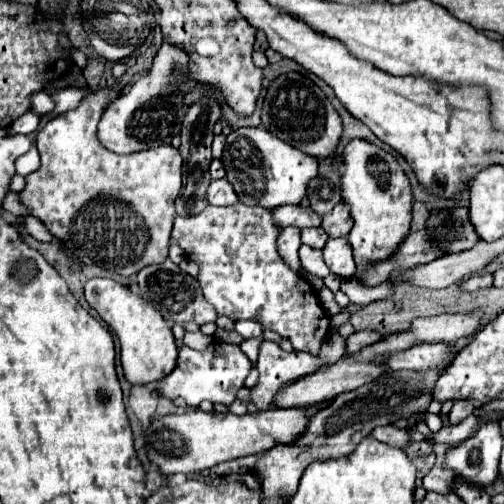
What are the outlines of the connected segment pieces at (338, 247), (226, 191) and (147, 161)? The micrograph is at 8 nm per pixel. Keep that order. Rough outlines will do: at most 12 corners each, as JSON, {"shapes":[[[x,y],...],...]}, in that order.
{"shapes":[[[328,238],[324,262],[332,274],[352,278],[356,264],[346,238]],[[212,180],[206,194],[214,206],[230,206],[238,200],[232,184]],[[116,86],[36,136],[22,206],[82,262],[168,256],[182,156],[120,156],[96,126]]]}

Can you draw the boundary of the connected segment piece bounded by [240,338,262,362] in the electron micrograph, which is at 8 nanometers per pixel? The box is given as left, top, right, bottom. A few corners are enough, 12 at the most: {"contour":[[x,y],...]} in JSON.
{"contour":[[244,340],[240,344],[252,362],[258,358],[258,346],[262,340]]}

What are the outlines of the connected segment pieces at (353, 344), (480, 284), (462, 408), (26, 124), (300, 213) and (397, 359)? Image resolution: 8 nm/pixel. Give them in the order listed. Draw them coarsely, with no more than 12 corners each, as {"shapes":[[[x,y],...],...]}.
{"shapes":[[[372,330],[354,332],[346,340],[346,354],[378,342],[382,336]],[[478,274],[460,282],[462,290],[476,292],[492,286],[492,274]],[[460,400],[452,406],[448,420],[460,424],[474,414],[472,402]],[[28,112],[20,116],[8,134],[32,134],[38,130],[40,114]],[[278,206],[280,228],[320,226],[322,216],[302,206]],[[448,344],[392,354],[390,370],[432,370],[456,358]]]}

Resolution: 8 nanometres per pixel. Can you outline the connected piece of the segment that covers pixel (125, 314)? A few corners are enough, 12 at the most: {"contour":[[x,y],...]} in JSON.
{"contour":[[112,278],[86,302],[116,332],[130,384],[164,378],[176,340],[162,314]]}

